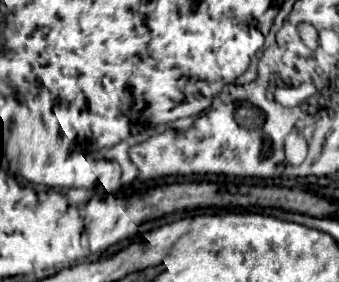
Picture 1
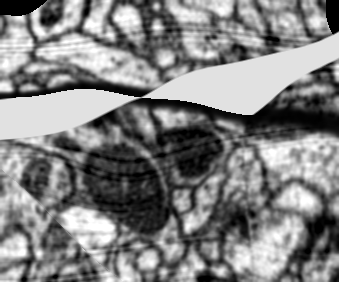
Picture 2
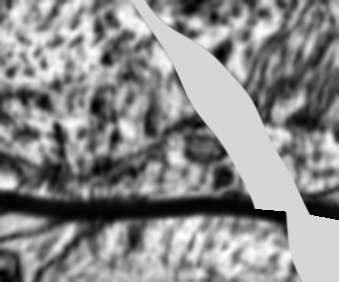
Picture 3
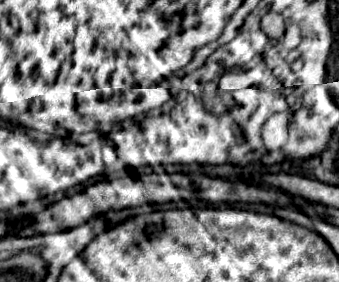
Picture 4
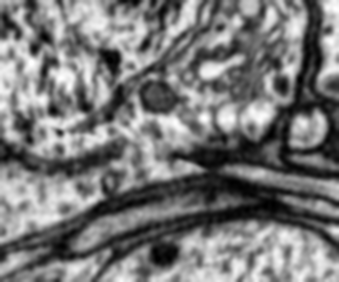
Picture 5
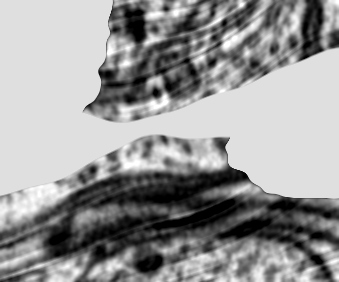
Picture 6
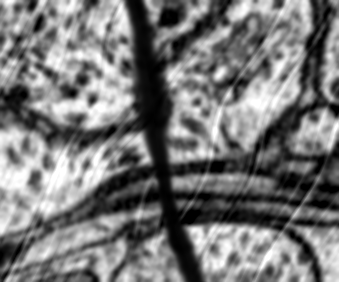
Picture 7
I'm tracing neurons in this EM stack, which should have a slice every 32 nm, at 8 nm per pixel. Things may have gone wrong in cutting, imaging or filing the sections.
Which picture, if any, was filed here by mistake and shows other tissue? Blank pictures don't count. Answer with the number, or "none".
2

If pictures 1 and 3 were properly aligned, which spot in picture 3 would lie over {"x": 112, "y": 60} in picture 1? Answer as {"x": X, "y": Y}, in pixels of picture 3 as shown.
{"x": 78, "y": 74}

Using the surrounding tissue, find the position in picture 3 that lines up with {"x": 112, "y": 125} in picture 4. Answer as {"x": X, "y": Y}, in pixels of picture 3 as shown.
{"x": 90, "y": 168}

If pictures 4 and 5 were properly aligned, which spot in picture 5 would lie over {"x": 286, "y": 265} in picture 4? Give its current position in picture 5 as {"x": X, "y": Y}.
{"x": 290, "y": 265}

